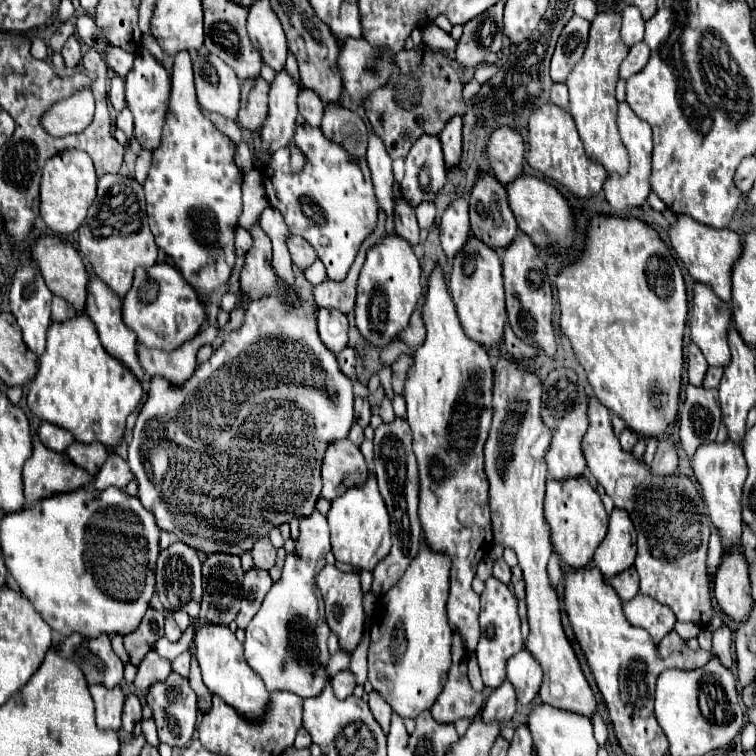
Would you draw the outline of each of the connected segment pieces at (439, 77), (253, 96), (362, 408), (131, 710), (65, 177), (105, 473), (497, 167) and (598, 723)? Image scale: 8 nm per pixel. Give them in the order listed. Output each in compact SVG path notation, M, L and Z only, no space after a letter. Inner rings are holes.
M401 50L397 56L397 64L401 68L399 76L393 76L391 82L375 90L365 102L365 114L373 126L373 130L383 138L387 152L391 158L405 158L409 146L421 134L439 134L445 122L453 114L463 114L465 104L461 96L461 76L449 64L449 60L441 52L421 52ZM409 106L409 108L403 108Z
M249 78L241 86L241 108L237 122L243 128L257 130L263 126L267 118L267 94L269 94L269 82L259 78Z
M357 398L357 424L363 428L369 426L369 418L371 418L371 410L367 398Z
M129 694L125 700L125 708L123 708L123 730L125 732L133 732L135 724L141 722L141 702L135 694Z
M63 150L61 154L53 156L45 168L41 178L41 218L45 220L47 228L57 236L67 236L79 230L83 218L87 218L87 210L91 202L95 202L97 192L97 174L89 154L81 150Z
M111 452L109 458L107 458L107 462L99 470L99 474L95 476L95 488L97 490L105 490L109 486L125 488L131 478L133 478L133 474L131 474L127 462L119 454Z
M503 126L491 134L491 140L487 144L489 170L497 176L499 182L511 184L523 174L523 154L525 142L519 132Z
M595 714L595 716L591 718L591 722L593 722L593 728L595 728L595 740L597 740L599 748L603 748L603 746L607 744L607 726L605 726L605 722L601 720L599 714Z

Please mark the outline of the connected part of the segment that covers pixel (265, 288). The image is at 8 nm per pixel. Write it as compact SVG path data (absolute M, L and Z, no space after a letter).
M255 224L251 234L255 242L247 252L247 262L241 272L241 302L247 304L263 296L289 298L295 294L291 284L283 282L283 278L279 278L271 266L271 240L259 224Z

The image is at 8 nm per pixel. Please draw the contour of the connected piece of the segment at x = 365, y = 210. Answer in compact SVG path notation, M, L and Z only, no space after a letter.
M311 124L297 126L293 146L303 150L307 164L303 172L293 174L289 168L289 146L273 152L271 162L263 170L263 184L267 200L277 208L291 234L303 236L317 252L319 260L327 268L329 280L343 280L363 244L363 240L375 230L377 224L377 198L371 184L371 174L365 160L355 160L343 146L331 142L323 130Z

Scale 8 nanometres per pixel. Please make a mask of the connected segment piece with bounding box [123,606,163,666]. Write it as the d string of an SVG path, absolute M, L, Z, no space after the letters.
M149 606L147 618L143 618L143 622L135 630L131 630L131 634L123 634L123 644L131 662L137 666L161 636L163 636L163 614Z

